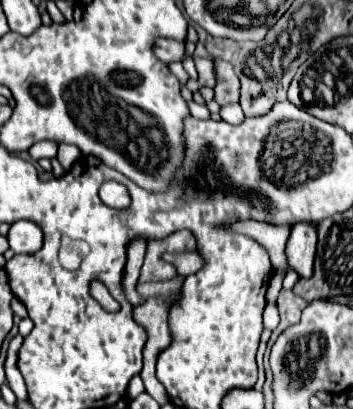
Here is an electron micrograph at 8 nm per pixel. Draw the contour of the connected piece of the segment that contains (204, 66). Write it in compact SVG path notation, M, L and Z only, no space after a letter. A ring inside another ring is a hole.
M193 58L199 78L197 81L188 81L187 88L193 93L199 92L201 87L215 86L215 64L207 58Z

